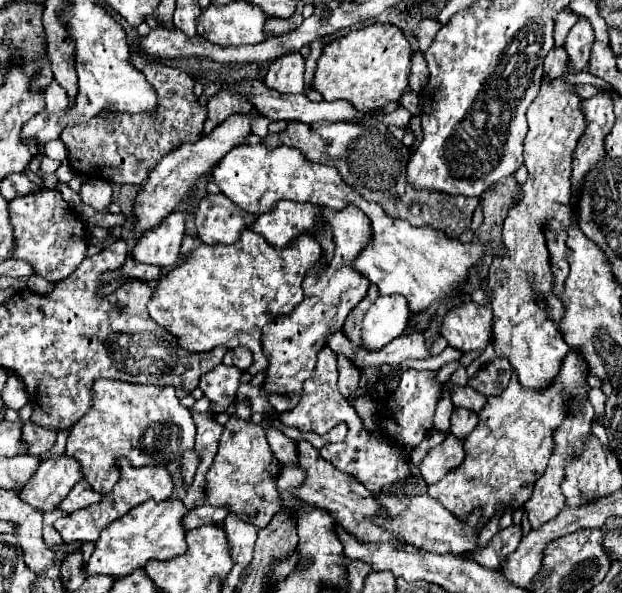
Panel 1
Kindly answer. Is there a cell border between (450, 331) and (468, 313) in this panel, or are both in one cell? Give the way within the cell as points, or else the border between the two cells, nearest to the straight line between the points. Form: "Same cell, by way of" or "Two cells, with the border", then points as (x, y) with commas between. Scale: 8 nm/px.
Same cell, by way of (450, 329), (461, 327)

